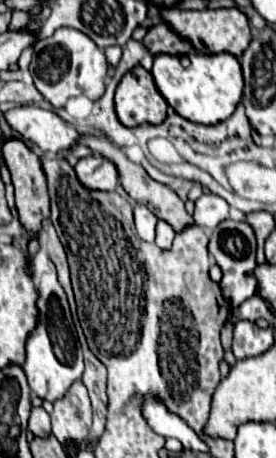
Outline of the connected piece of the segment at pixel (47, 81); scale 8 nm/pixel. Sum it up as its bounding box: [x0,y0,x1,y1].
[31,27,109,109]

